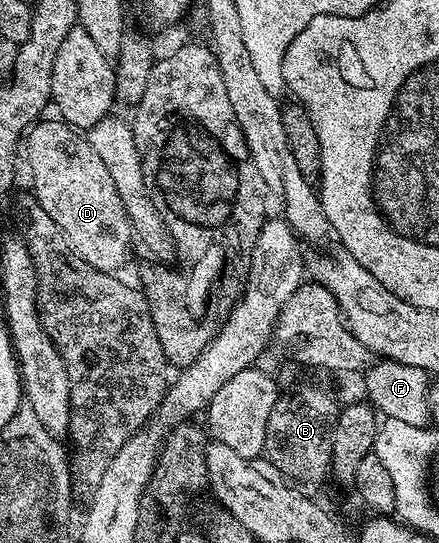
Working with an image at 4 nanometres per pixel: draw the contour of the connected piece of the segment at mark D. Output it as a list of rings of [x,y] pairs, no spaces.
[[[59,118],[41,119],[32,125],[26,133],[26,148],[28,144],[28,168],[32,171],[32,188],[36,201],[62,226],[62,234],[74,246],[74,250],[87,264],[103,272],[119,273],[120,267],[128,260],[128,255],[134,248],[132,224],[128,220],[126,210],[122,206],[122,198],[118,198],[118,186],[114,186],[114,178],[110,178],[102,158],[94,154],[87,139],[77,129],[71,128]]]

